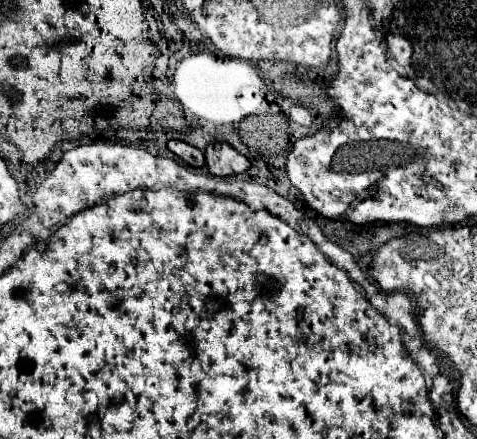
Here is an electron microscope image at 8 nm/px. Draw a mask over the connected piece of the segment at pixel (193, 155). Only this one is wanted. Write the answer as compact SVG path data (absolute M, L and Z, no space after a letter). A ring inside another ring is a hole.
M169 140L169 150L179 156L183 162L187 162L189 166L193 168L201 168L205 164L205 158L203 158L203 152L191 144L185 144L181 140Z

